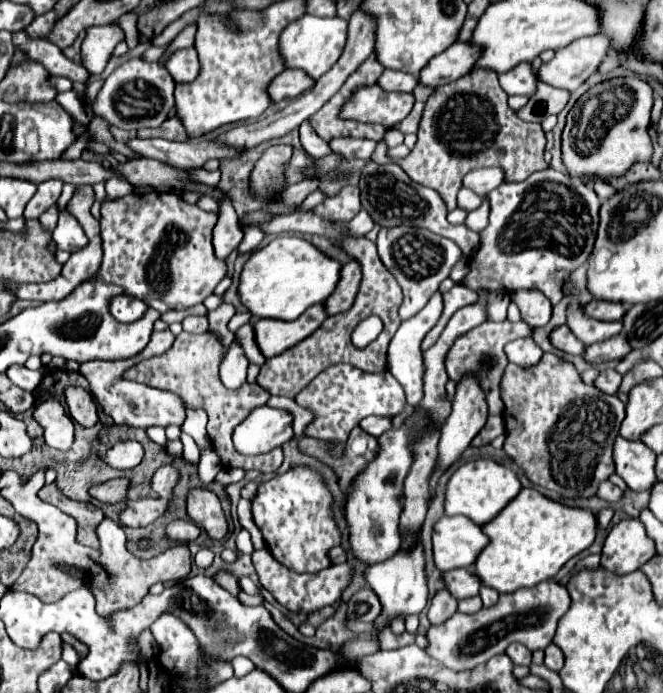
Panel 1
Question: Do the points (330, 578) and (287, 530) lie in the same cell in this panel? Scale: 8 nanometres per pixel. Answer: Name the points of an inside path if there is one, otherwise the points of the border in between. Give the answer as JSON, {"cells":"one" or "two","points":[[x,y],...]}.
{"cells":"two","points":[[285,567],[297,573],[315,574],[329,568],[332,564]]}

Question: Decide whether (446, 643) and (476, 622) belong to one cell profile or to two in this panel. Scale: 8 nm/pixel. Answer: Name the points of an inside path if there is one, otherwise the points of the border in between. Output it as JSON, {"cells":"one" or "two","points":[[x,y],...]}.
{"cells":"one","points":[[462,633]]}

